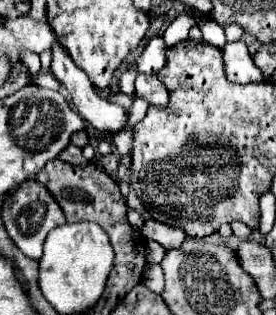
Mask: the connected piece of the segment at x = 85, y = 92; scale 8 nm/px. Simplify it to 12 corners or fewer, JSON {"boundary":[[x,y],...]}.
{"boundary":[[58,43],[50,69],[88,125],[116,135],[125,109],[98,97]]}

